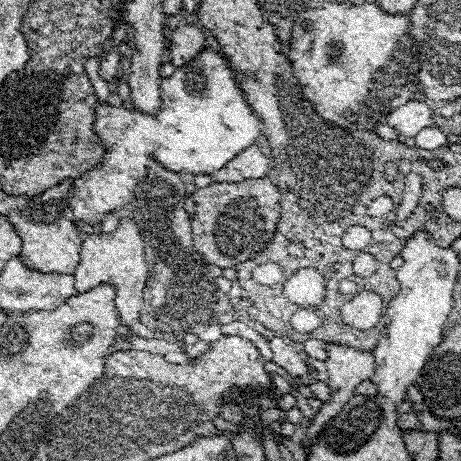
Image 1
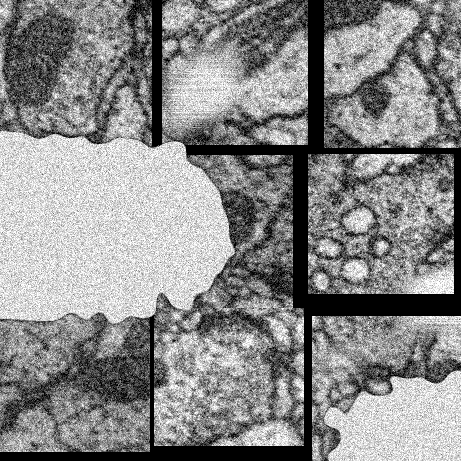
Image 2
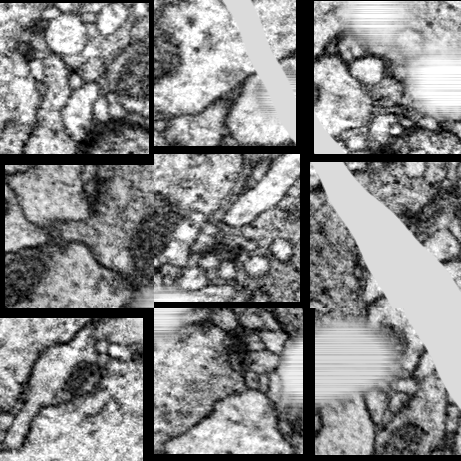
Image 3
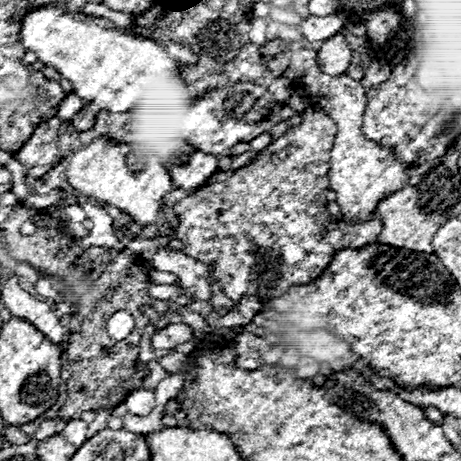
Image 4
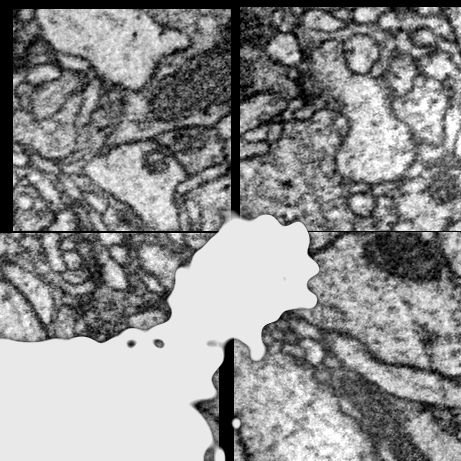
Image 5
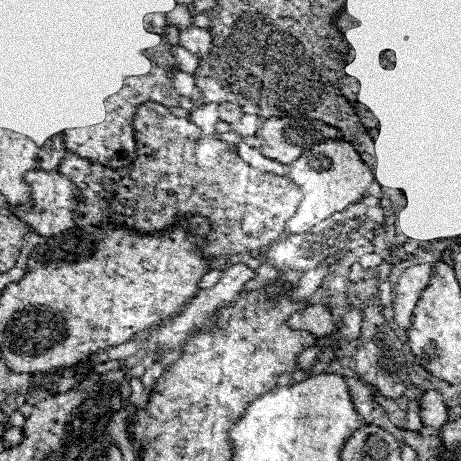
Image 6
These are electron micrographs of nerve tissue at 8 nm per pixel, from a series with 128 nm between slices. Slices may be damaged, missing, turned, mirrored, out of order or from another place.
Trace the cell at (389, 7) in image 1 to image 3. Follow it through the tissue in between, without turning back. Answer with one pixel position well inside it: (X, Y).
(350, 48)

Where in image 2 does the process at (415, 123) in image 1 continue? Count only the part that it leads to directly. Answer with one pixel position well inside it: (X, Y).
(371, 164)

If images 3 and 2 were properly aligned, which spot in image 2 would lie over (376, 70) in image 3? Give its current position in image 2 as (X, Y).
(447, 96)

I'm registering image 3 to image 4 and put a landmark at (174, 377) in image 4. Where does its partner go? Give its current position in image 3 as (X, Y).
(254, 329)

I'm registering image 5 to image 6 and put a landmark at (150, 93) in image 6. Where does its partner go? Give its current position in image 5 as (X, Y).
(319, 99)

